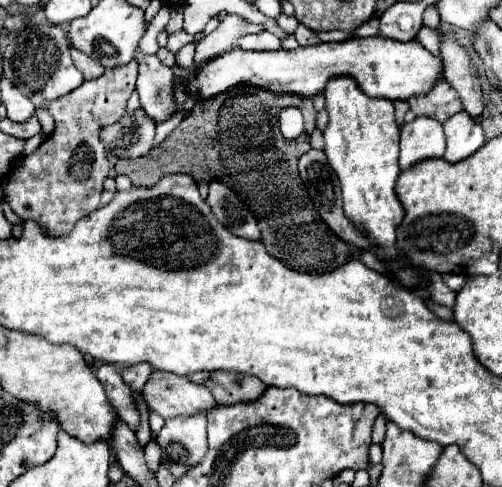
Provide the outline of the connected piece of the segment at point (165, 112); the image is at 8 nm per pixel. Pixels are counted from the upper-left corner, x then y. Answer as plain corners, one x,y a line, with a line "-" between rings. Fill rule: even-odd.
136,53
140,65
136,89
140,93
142,109
154,119
154,123
164,123
174,115
174,81
172,69
162,65
156,55

